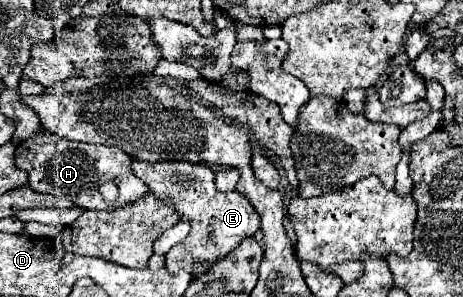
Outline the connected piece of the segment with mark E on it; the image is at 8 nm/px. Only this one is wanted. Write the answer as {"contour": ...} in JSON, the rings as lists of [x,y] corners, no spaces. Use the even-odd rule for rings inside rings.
{"contour":[[[132,161],[132,171],[138,179],[146,183],[150,193],[154,193],[156,199],[170,203],[180,219],[186,219],[190,223],[190,233],[188,237],[172,247],[166,253],[166,269],[170,273],[186,271],[194,275],[194,267],[198,263],[206,261],[218,261],[226,257],[232,249],[236,249],[244,239],[252,237],[258,227],[260,227],[260,217],[256,209],[242,197],[238,191],[230,193],[220,193],[210,179],[208,171],[194,173],[194,163],[190,161],[156,161],[156,163],[146,163],[146,161]],[[198,175],[198,179],[196,179]],[[208,227],[212,227],[212,235],[208,235]]]}

